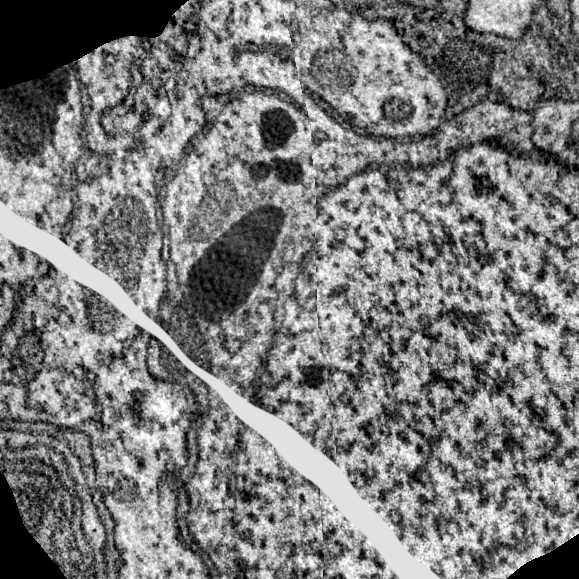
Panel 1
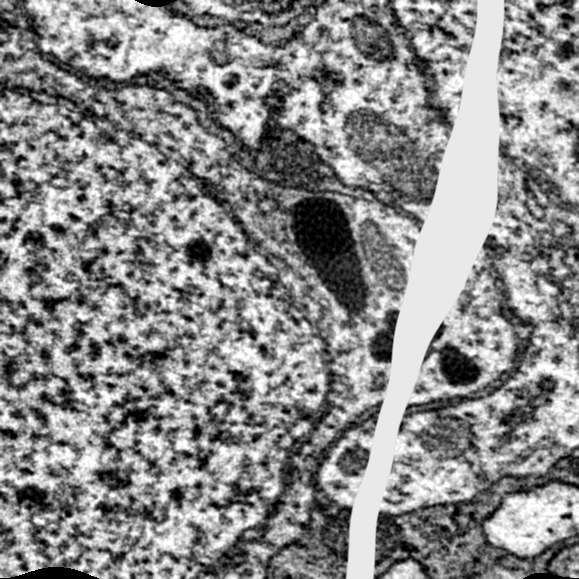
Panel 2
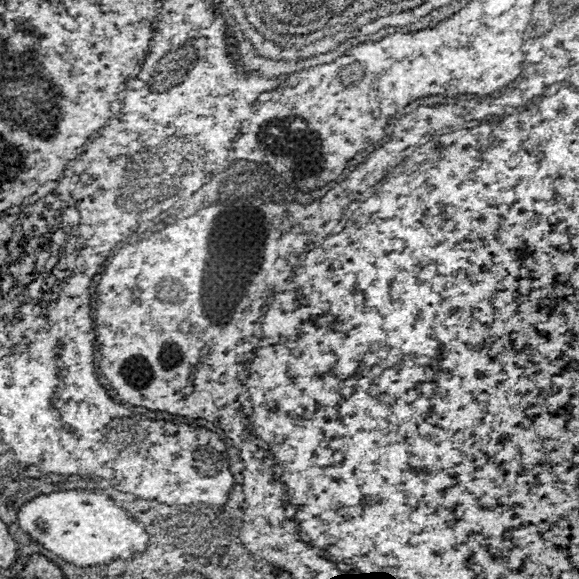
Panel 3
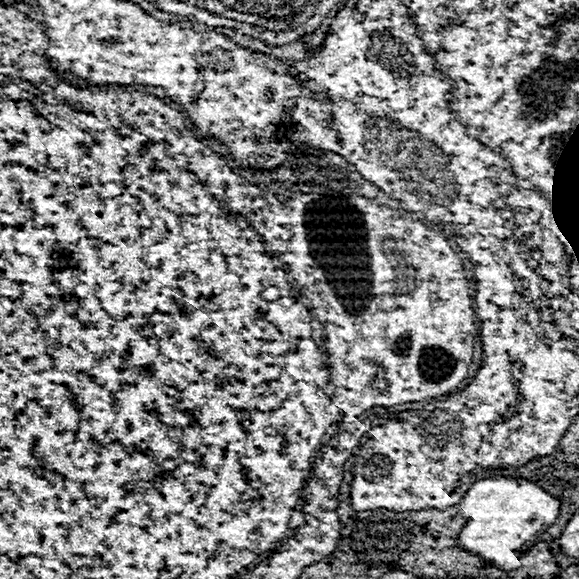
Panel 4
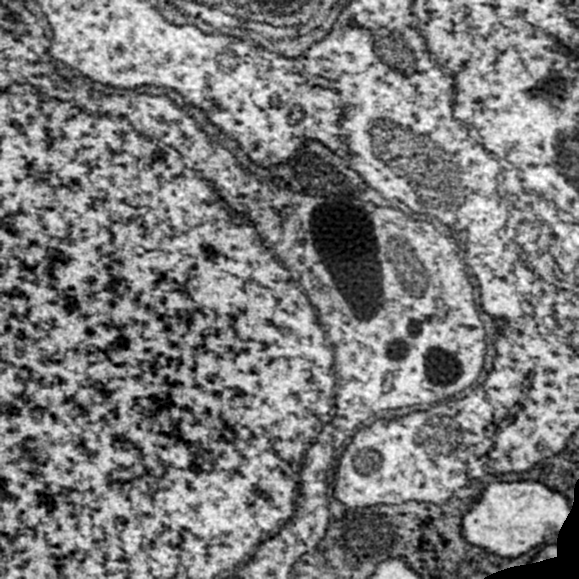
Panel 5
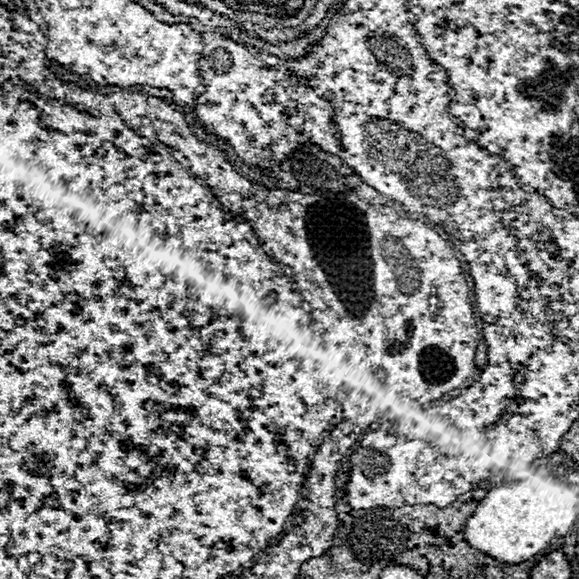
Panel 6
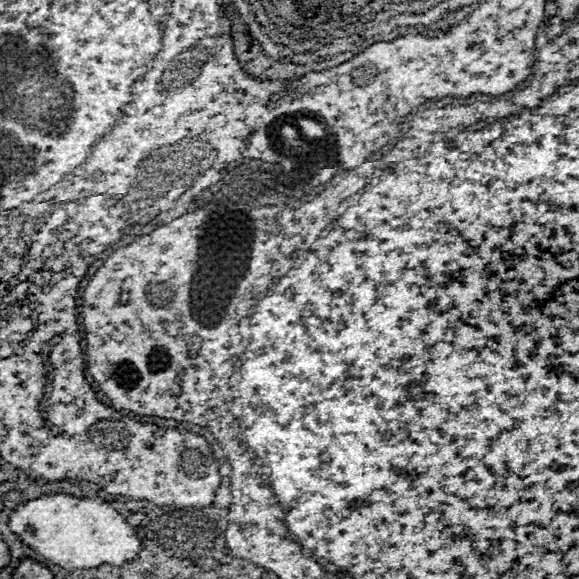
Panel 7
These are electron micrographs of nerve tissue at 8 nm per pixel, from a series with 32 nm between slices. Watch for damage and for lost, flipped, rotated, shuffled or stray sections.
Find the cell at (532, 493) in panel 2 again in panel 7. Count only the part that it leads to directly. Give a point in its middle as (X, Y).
(74, 533)

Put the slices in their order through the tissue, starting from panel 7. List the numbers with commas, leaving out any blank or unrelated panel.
7, 3, 4, 6, 5, 1, 2

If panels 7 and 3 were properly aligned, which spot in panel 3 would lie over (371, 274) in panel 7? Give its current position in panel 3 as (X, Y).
(383, 272)

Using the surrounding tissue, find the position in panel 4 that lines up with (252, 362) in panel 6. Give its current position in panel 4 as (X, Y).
(253, 365)

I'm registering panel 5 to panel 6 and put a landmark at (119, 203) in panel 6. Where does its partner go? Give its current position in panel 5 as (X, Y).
(126, 205)

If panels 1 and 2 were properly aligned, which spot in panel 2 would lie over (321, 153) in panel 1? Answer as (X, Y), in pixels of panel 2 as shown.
(363, 373)

